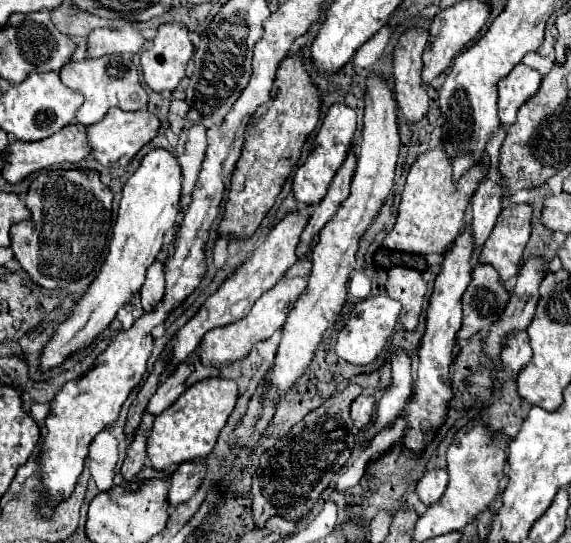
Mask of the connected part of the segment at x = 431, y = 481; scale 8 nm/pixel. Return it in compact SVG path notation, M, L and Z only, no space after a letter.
M438 468L438 470L428 470L420 480L418 480L418 486L416 486L416 494L420 496L420 500L430 506L434 504L436 500L440 500L440 496L444 494L446 490L446 484L448 484L448 472L444 468Z

